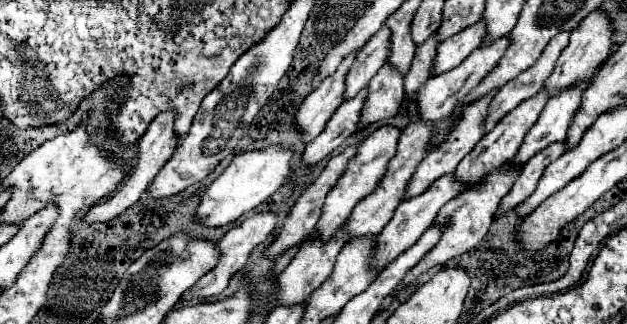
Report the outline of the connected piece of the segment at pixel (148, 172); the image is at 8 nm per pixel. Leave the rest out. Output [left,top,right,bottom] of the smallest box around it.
[85,111,179,223]

